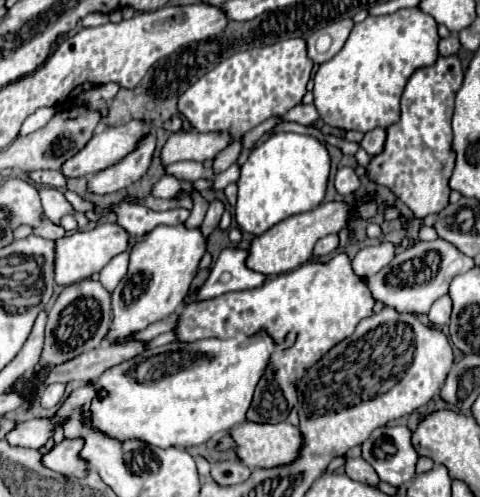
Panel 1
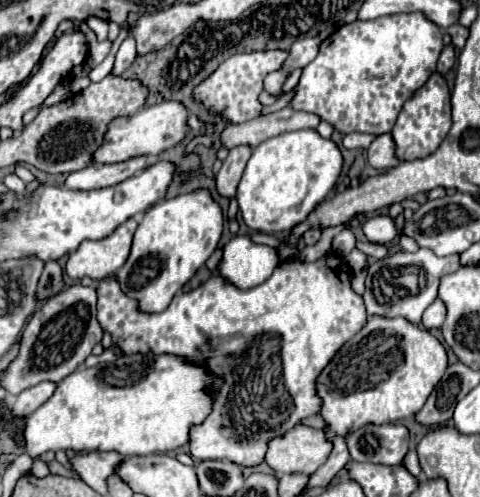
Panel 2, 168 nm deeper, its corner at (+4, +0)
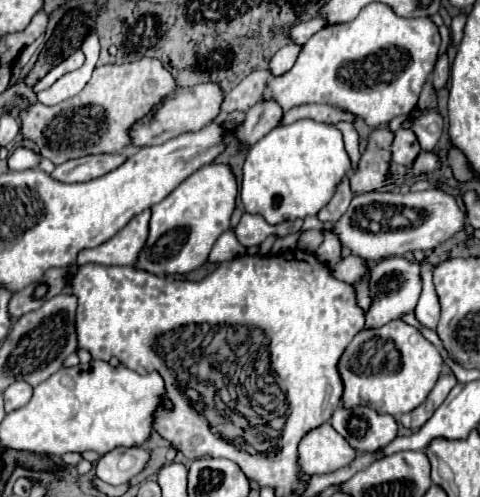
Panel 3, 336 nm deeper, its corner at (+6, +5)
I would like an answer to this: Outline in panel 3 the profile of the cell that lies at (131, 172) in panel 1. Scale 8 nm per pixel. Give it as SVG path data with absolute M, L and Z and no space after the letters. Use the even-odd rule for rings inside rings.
M123 153L121 155L87 155L79 159L69 159L57 165L51 177L61 183L83 183L83 181L105 175L105 171L113 171L113 167L119 167L125 159L127 157Z

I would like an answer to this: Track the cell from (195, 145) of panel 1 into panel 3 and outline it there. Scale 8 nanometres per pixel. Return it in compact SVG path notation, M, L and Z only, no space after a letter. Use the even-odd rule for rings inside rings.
M301 105L301 107L295 107L283 115L283 125L289 125L289 123L303 119L303 117L323 121L323 123L339 123L339 121L353 123L355 121L353 113L339 109L339 107L333 107L333 105Z

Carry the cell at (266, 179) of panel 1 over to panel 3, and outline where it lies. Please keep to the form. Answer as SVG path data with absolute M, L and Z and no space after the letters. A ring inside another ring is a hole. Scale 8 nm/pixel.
M299 119L291 125L275 127L249 149L243 165L241 201L245 211L263 215L269 223L305 219L307 215L317 215L331 201L349 169L351 159L335 125Z

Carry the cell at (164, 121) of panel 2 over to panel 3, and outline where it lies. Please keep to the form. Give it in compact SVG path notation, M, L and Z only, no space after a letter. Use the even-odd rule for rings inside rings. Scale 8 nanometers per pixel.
M199 83L195 87L181 87L173 95L169 95L169 99L165 99L165 103L161 103L161 107L153 111L153 115L149 115L149 119L145 119L145 123L141 123L137 131L133 131L133 145L141 147L141 145L163 143L173 135L199 131L219 115L221 103L223 103L223 89L217 83Z

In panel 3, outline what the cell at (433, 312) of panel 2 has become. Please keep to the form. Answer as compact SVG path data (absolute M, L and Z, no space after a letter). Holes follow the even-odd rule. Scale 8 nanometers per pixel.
M425 258L421 265L421 277L423 287L419 303L415 307L415 319L427 327L435 329L439 323L439 299L433 289L433 265Z

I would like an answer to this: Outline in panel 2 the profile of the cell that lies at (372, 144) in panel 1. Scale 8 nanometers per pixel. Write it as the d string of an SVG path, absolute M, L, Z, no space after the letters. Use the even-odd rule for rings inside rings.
M381 134L371 142L371 146L367 148L367 158L369 164L379 170L393 168L399 164L399 160L395 160L395 144L389 134Z

